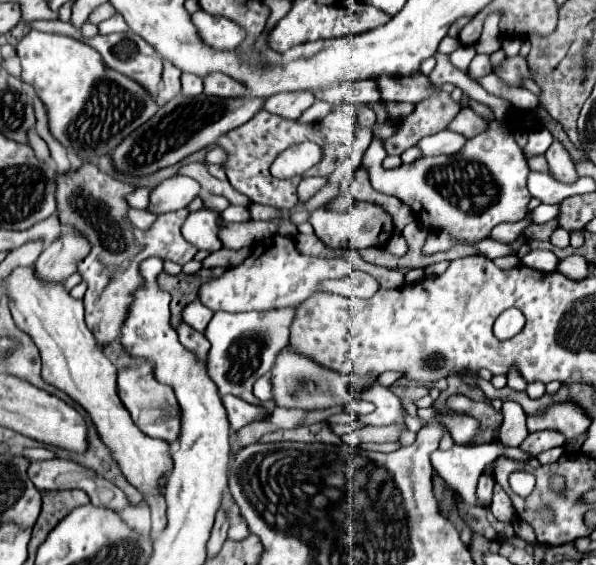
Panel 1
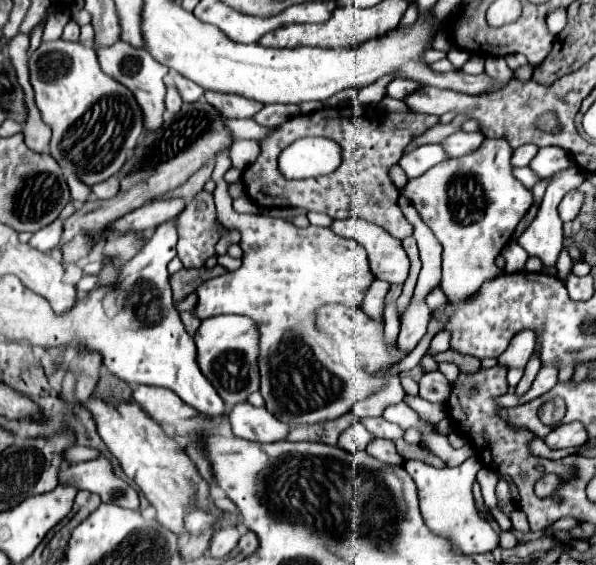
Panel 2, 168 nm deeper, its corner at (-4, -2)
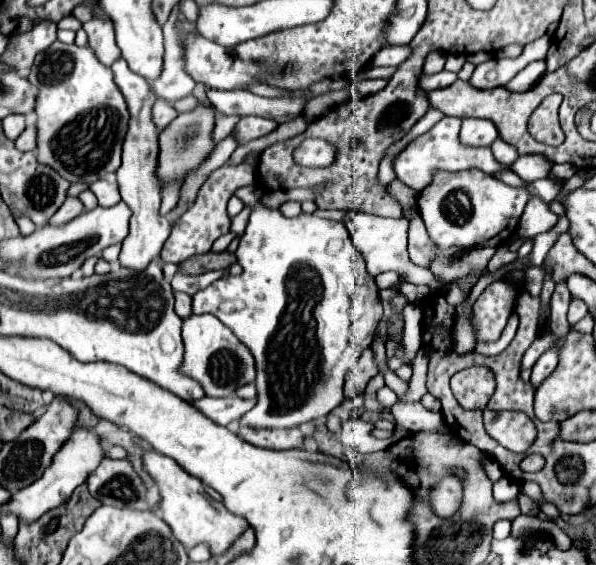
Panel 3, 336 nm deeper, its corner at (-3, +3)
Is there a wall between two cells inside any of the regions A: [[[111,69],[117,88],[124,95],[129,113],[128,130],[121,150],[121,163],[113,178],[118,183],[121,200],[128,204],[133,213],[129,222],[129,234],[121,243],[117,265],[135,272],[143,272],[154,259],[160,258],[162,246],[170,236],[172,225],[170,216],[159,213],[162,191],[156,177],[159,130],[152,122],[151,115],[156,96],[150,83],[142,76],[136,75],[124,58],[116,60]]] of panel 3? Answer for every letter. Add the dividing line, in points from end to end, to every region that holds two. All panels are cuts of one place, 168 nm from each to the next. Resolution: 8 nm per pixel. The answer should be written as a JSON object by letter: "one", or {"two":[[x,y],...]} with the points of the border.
{"A":"one"}

